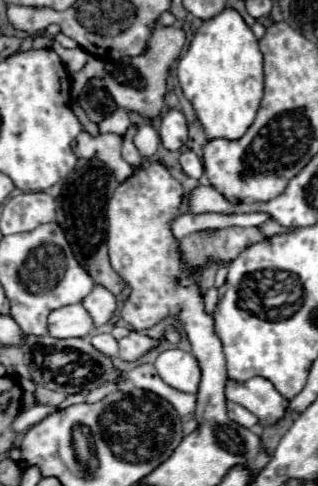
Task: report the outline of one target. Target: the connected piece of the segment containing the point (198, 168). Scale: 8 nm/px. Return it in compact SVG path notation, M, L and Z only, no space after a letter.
M183 150L181 152L181 158L179 158L179 164L183 168L183 172L189 176L189 178L199 178L203 174L203 162L201 158L191 152L191 150Z

